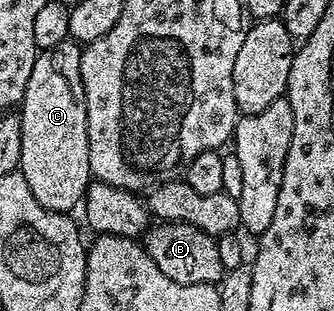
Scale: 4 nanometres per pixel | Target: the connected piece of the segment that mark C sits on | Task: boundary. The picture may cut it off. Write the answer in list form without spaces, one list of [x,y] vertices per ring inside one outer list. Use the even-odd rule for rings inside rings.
[[[64,42],[42,49],[36,55],[18,117],[21,122],[18,171],[22,172],[25,182],[29,182],[33,198],[37,198],[43,208],[74,213],[74,208],[84,203],[87,186],[93,180],[89,166],[87,107],[81,82],[81,48],[78,43]]]

